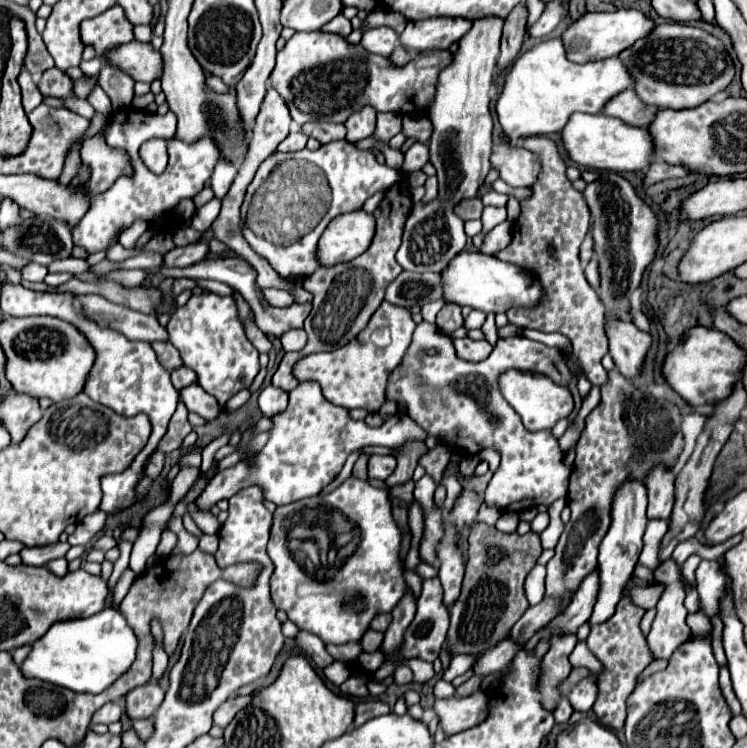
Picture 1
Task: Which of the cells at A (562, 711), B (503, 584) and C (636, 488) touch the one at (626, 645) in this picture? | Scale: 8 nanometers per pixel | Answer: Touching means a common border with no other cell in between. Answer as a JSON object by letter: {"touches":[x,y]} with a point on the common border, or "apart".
{"A":"apart","B":"apart","C":{"touches":[611,615]}}

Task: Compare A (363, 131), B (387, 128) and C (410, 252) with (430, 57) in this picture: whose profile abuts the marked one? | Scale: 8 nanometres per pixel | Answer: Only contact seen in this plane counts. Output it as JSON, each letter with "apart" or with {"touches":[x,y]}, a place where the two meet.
{"A":{"touches":[360,108]},"B":{"touches":[390,111]},"C":{"touches":[437,83]}}

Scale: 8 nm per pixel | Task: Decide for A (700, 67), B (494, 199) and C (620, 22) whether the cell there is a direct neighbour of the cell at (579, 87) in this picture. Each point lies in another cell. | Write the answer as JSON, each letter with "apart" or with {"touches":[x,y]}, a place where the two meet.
{"A":{"touches":[628,70]},"B":"apart","C":{"touches":[585,61]}}

